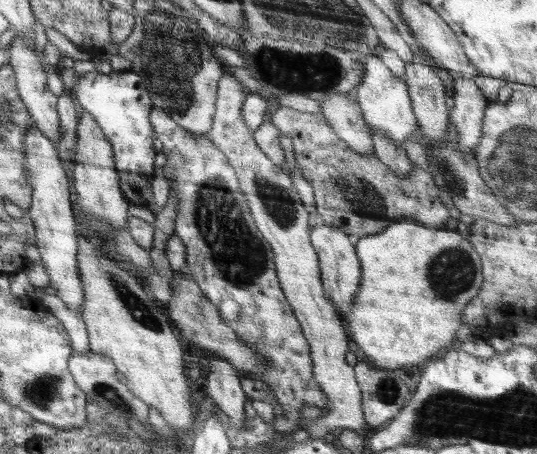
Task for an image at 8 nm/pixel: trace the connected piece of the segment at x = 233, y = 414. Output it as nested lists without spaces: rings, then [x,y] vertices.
[[[223,358],[210,361],[204,392],[227,414],[232,426],[244,430],[245,404],[248,397],[240,384],[240,373]]]

